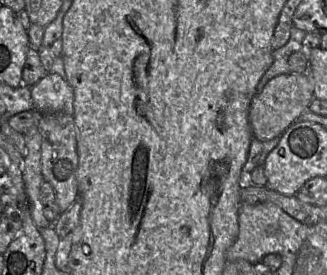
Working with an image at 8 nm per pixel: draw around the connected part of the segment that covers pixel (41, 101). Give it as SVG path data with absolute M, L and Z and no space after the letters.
M57 73L47 74L31 87L34 109L40 113L65 113L74 117L74 91Z

